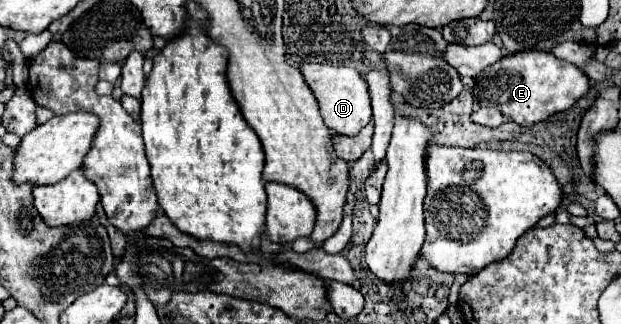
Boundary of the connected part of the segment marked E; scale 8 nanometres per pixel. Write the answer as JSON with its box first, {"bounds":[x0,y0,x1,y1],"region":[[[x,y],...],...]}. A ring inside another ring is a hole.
{"bounds":[476,51,590,127],"region":[[[520,51],[496,61],[476,77],[476,97],[484,107],[496,107],[504,117],[522,127],[544,121],[552,113],[570,109],[584,93],[590,91],[590,79],[572,63],[566,63],[544,51]]]}

